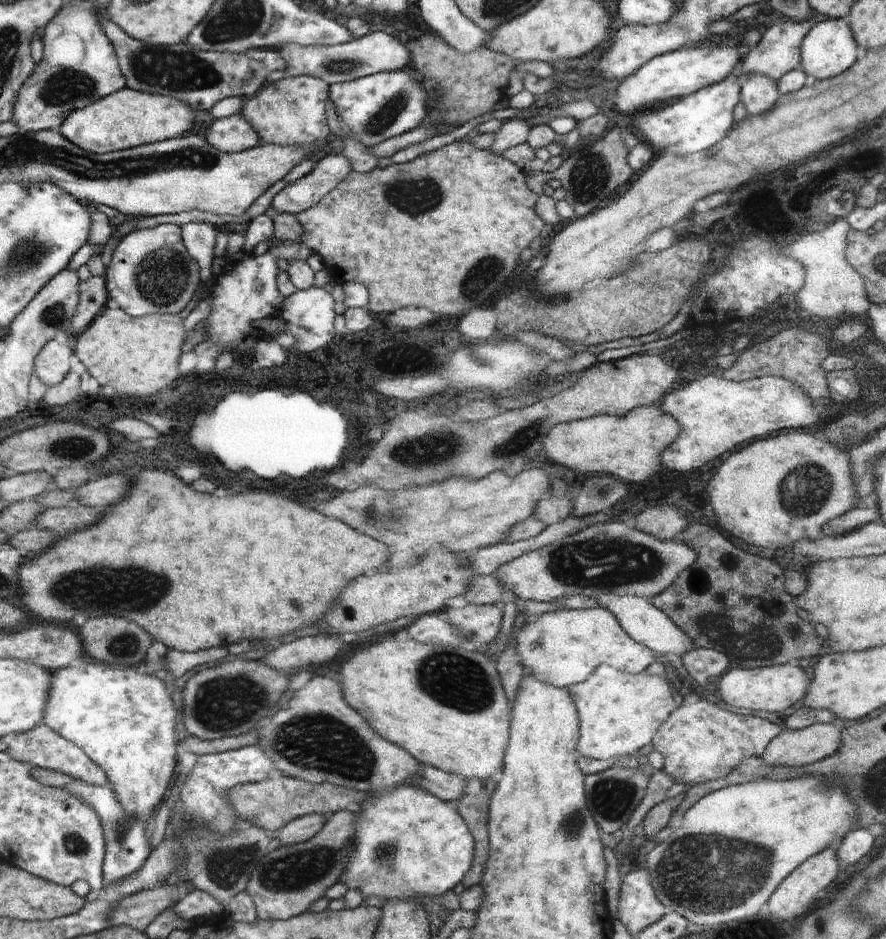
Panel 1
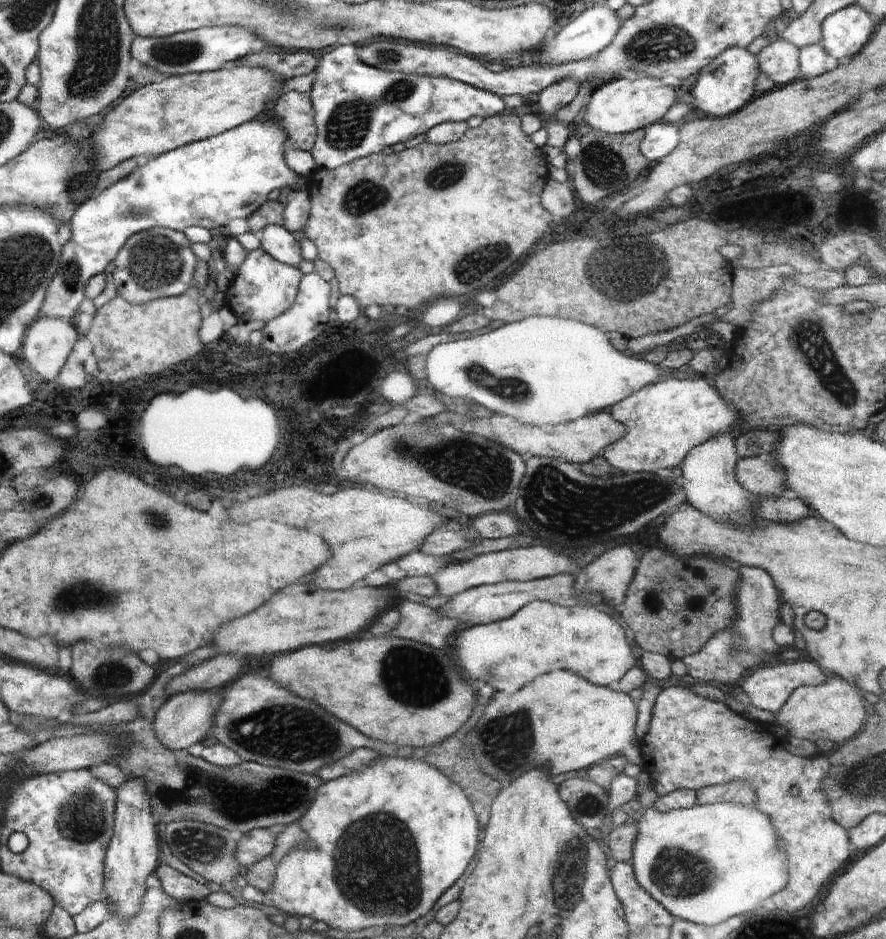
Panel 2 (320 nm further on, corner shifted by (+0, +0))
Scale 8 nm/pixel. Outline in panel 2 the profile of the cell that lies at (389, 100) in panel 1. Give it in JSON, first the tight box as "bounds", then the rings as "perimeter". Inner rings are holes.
{"bounds":[308,45,507,170],"perimeter":[[[340,45],[332,52],[324,54],[321,59],[316,67],[316,79],[308,92],[315,110],[314,122],[317,128],[317,142],[309,151],[317,169],[336,170],[354,159],[382,153],[386,146],[405,143],[446,121],[467,121],[472,116],[482,116],[486,119],[507,110],[502,97],[462,81],[448,77],[386,71],[364,64],[357,55],[355,45]]]}

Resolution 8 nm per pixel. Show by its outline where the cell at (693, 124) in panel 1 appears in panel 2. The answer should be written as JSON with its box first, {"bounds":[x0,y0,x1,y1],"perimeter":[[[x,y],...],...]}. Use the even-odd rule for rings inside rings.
{"bounds":[690,47,760,118],"perimeter":[[[742,47],[727,48],[701,70],[696,84],[690,88],[696,97],[694,104],[704,114],[710,114],[710,116],[720,118],[732,114],[757,95],[754,81],[760,72],[757,55]]]}

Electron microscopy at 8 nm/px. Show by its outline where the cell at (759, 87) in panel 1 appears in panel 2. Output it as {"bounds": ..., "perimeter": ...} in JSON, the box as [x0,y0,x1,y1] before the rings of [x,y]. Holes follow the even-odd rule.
{"bounds":[757,38,802,87],"perimeter":[[[779,38],[757,54],[759,69],[780,87],[802,79],[799,52],[800,49],[794,44]]]}

